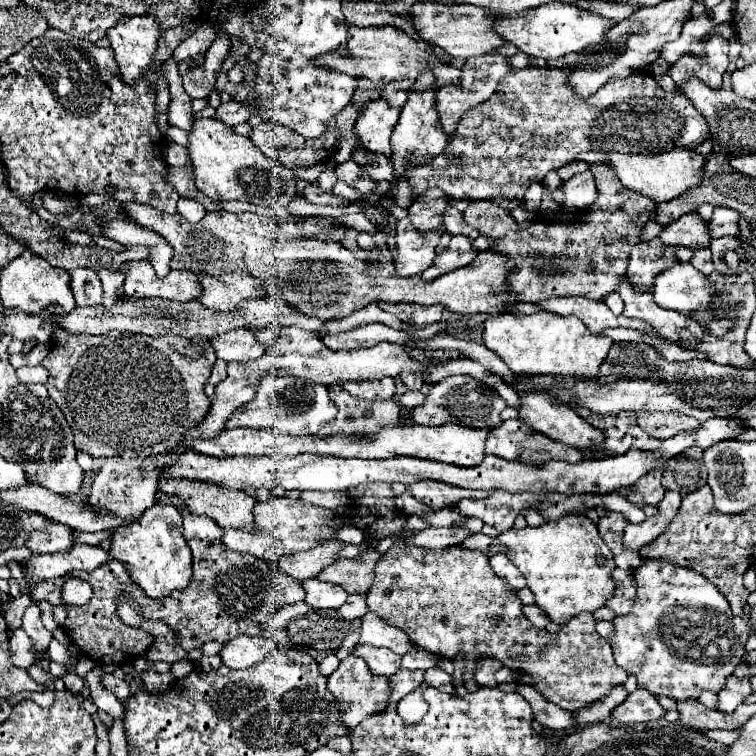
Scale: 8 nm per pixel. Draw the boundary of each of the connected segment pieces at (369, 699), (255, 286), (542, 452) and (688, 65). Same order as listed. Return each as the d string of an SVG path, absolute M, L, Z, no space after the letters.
M349 654L339 668L327 678L327 688L335 694L335 698L341 702L341 722L345 722L345 726L349 726L351 730L365 720L369 714L381 710L381 706L385 706L385 698L389 698L389 680L387 678L373 678L373 674L369 672L369 668L365 666L365 660Z
M243 270L223 272L219 276L199 276L203 284L203 296L199 302L211 310L235 312L243 300L265 298L265 282Z
M505 420L501 426L497 426L497 430L491 430L485 442L485 454L529 464L545 464L549 460L585 460L581 450L561 446L545 438L545 434L529 430L523 420Z
M709 36L705 40L705 56L681 56L671 68L669 76L681 84L691 76L701 78L711 88L721 88L721 76L729 66L729 40L721 36Z

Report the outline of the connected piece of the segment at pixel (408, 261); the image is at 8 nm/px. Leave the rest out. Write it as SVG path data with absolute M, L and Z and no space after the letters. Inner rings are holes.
M409 217L398 220L396 229L399 229L399 238L397 238L397 250L393 258L395 272L399 276L421 274L425 268L433 264L435 246L441 238L439 230L423 238L419 230L411 224Z

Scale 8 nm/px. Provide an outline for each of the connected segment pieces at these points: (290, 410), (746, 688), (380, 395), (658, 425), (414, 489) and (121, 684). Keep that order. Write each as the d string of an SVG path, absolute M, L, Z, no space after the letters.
M265 376L253 402L235 410L225 422L225 430L231 428L275 428L281 434L317 434L317 430L337 416L337 406L329 398L325 386L317 386L305 378L289 376Z
M727 676L725 688L717 692L717 710L723 714L731 714L749 694L751 694L751 684L747 678L739 680L735 676Z
M381 378L373 382L341 382L341 388L363 400L389 400L395 396L393 378Z
M639 412L637 424L645 432L649 432L649 436L663 440L663 438L675 436L683 430L695 430L695 426L699 426L701 422L691 416L677 414L677 412Z
M429 479L417 480L407 485L407 491L421 502L433 502L437 510L449 506L449 502L457 502L457 498L481 498L481 494L487 494L481 490L465 490L465 488L457 488L445 482Z
M107 674L105 682L109 682L109 688L113 690L113 694L117 694L117 698L125 700L125 698L131 696L131 688L129 688L127 680L117 680L113 674Z

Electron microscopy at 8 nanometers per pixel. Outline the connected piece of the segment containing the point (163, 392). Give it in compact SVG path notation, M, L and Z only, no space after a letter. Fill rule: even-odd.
M61 326L53 332L49 342L49 354L41 366L49 370L47 390L49 396L61 406L65 420L69 422L75 448L95 458L121 456L143 458L171 450L189 426L195 426L205 418L209 410L209 398L203 392L211 368L217 356L213 346L205 338L181 338L181 336L141 336L133 332L109 332L103 336L69 334Z

